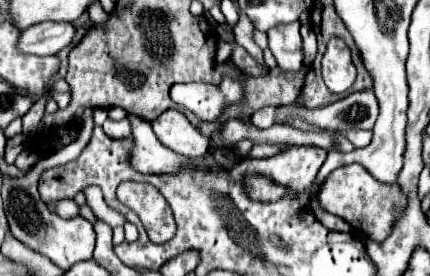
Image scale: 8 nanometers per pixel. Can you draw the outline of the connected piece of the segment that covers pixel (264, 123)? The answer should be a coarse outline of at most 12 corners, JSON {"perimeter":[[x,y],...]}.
{"perimeter":[[260,108],[252,116],[256,128],[270,128],[276,120],[276,108]]}

